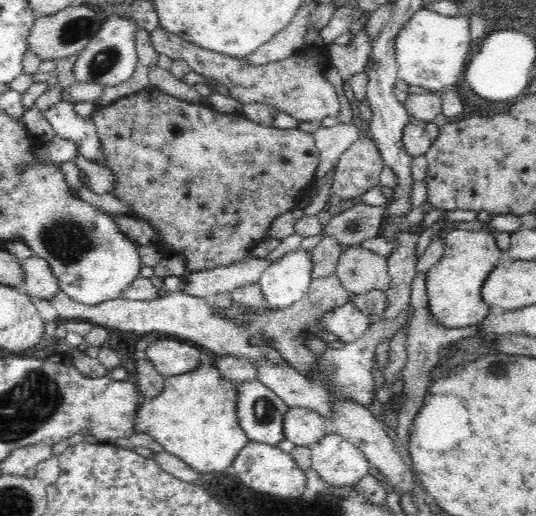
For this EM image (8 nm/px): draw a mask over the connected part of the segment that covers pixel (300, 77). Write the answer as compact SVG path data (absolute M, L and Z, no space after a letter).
M162 27L149 32L154 49L173 60L185 60L193 72L214 78L227 86L229 94L243 104L261 103L273 106L298 121L320 121L327 116L338 116L339 96L325 77L331 65L326 45L303 47L293 56L262 65L251 65L245 57L231 57L211 49L201 48L167 32Z

